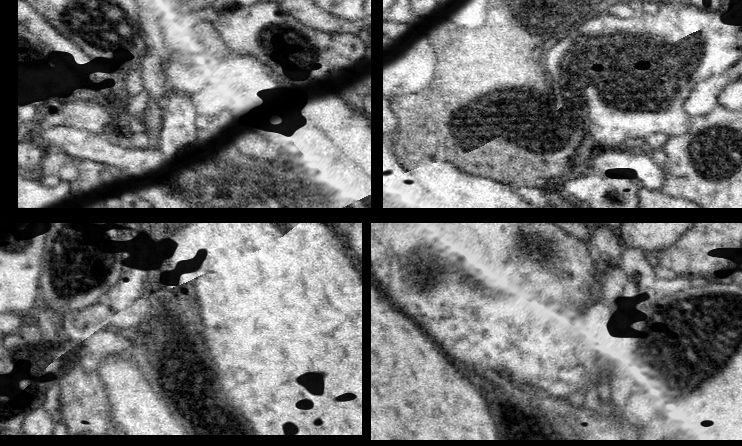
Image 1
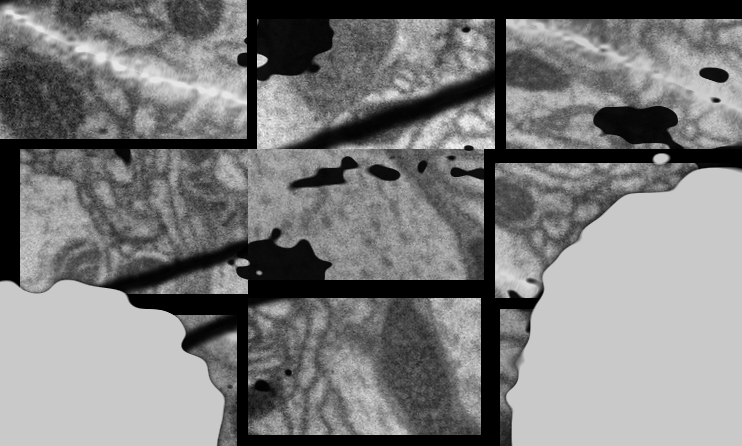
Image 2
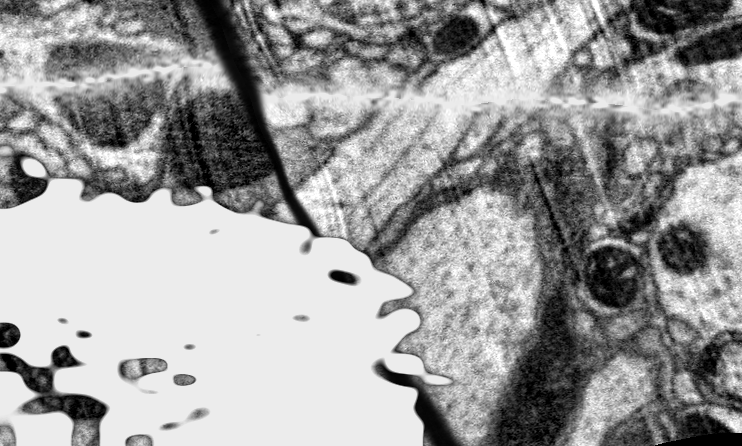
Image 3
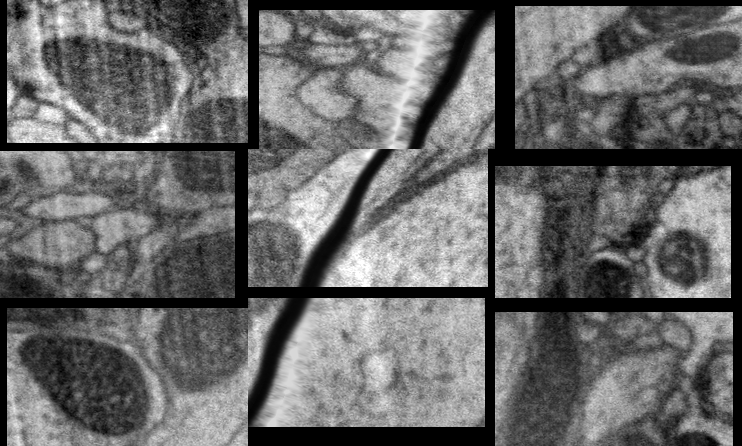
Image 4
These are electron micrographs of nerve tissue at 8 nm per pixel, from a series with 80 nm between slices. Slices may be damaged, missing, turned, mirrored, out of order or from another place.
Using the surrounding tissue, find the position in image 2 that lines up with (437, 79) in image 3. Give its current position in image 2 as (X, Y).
(526, 241)

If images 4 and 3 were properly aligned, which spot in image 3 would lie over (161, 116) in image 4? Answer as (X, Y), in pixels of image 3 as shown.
(143, 117)

